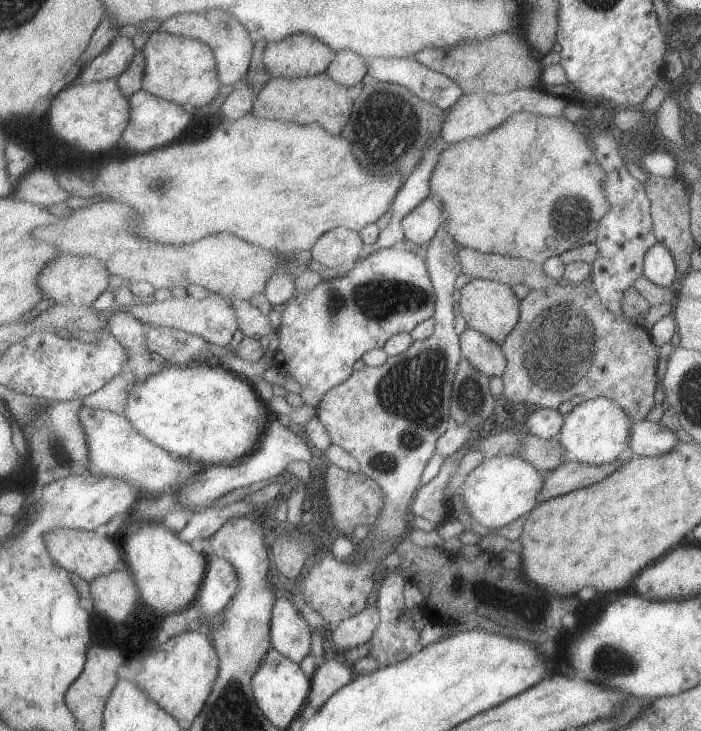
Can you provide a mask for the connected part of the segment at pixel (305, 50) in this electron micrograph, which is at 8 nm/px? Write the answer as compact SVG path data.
M296 33L269 43L265 61L275 77L313 77L326 73L337 58L337 50L318 35Z

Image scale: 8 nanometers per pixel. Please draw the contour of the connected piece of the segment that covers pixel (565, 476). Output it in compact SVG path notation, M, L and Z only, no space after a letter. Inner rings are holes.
M629 451L613 462L600 465L588 465L575 460L567 460L554 471L544 474L543 488L538 502L601 482L630 461L632 456L635 454Z

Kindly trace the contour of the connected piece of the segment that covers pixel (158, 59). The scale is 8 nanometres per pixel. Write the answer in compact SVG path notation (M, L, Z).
M156 31L148 39L144 49L138 49L130 68L118 77L122 90L131 99L142 89L182 106L202 108L214 100L219 101L224 85L214 47L194 37Z

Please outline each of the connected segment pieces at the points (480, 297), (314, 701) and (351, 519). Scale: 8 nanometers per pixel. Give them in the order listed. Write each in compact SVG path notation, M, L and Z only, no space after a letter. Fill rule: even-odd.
M472 279L461 289L460 311L469 329L476 330L502 344L518 325L521 316L520 300L509 285L487 279Z
M328 658L313 676L313 692L309 704L312 710L320 712L335 694L352 684L357 677L357 672L349 662L344 662L342 658Z
M331 463L326 477L327 495L331 519L342 535L355 541L354 532L358 526L372 526L380 519L387 502L386 492L381 485L364 472L352 474Z

